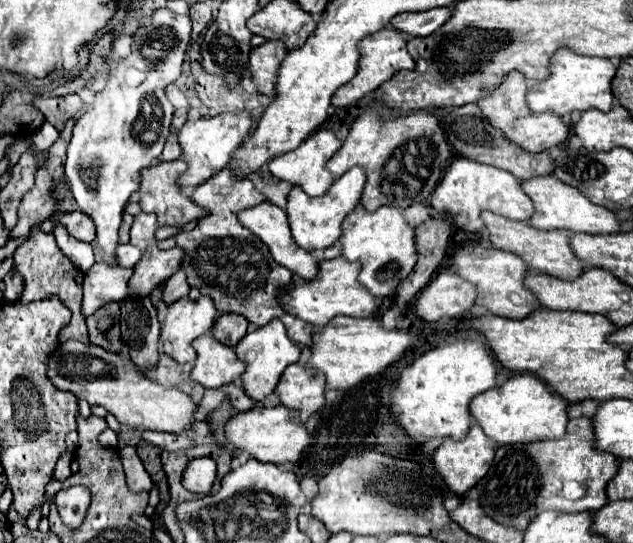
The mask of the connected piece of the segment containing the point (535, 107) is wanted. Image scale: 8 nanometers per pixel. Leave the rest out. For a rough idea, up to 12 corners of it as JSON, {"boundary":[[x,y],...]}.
{"boundary":[[560,48],[532,112],[612,108],[616,64]]}

